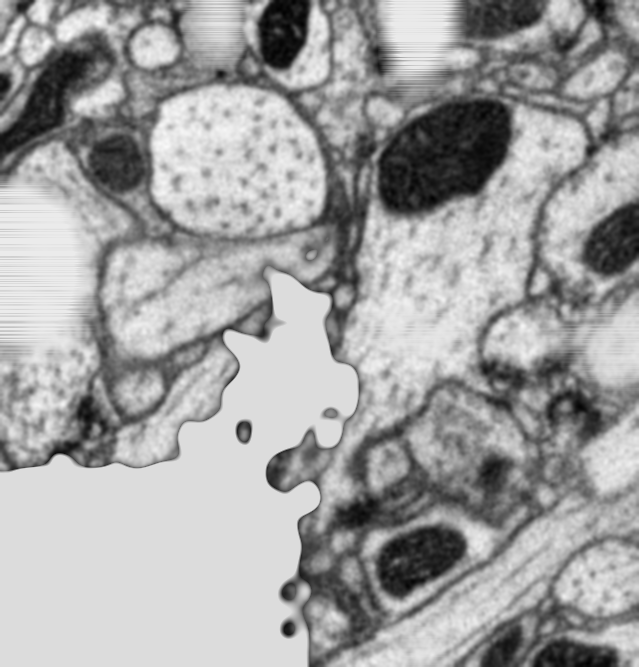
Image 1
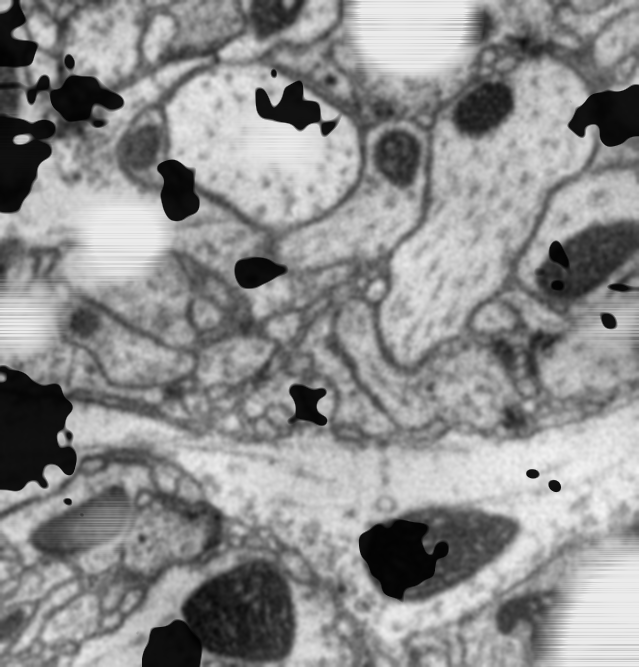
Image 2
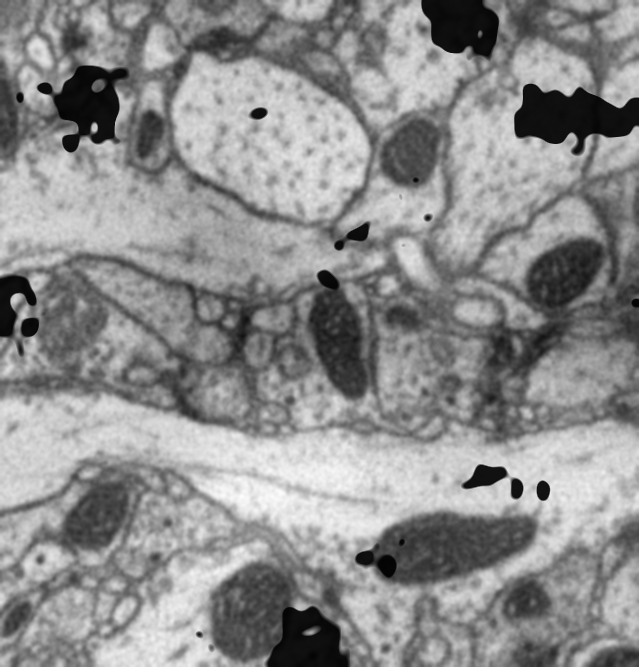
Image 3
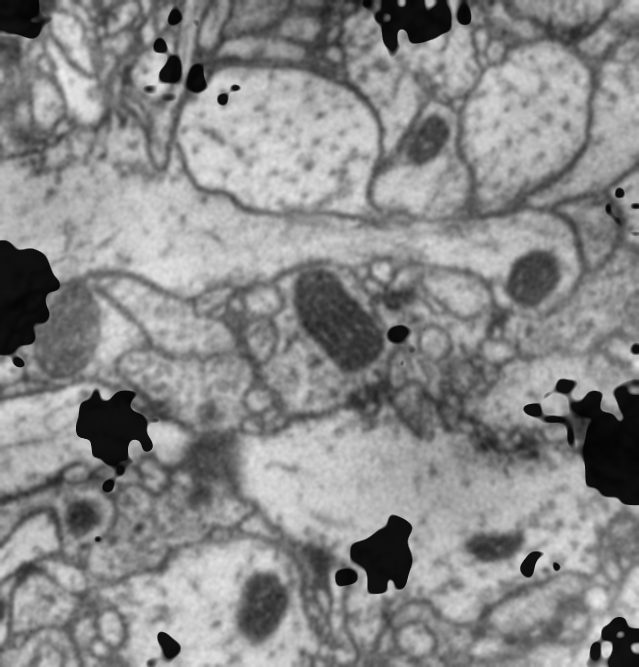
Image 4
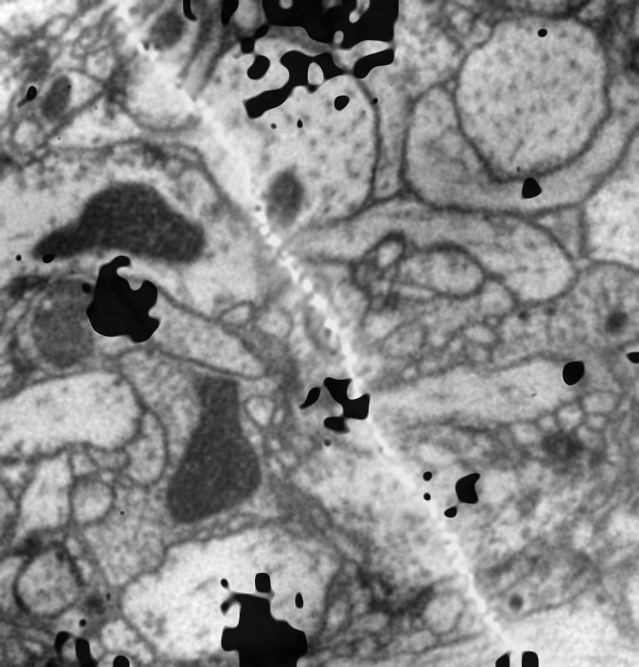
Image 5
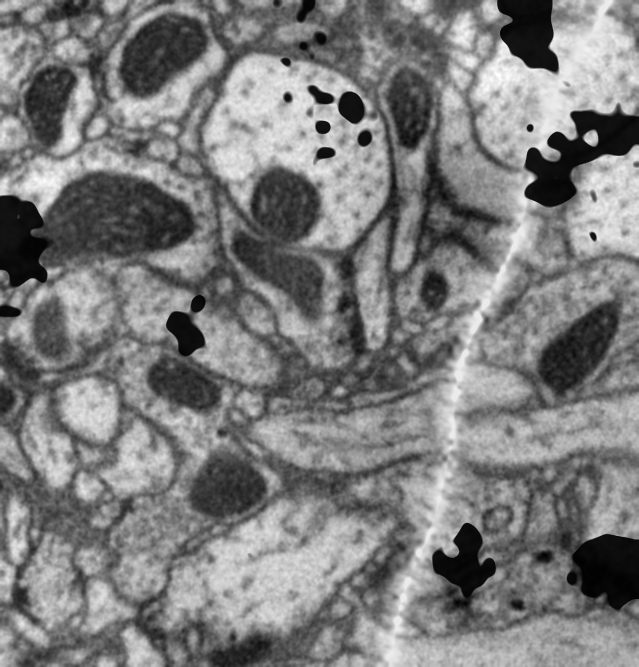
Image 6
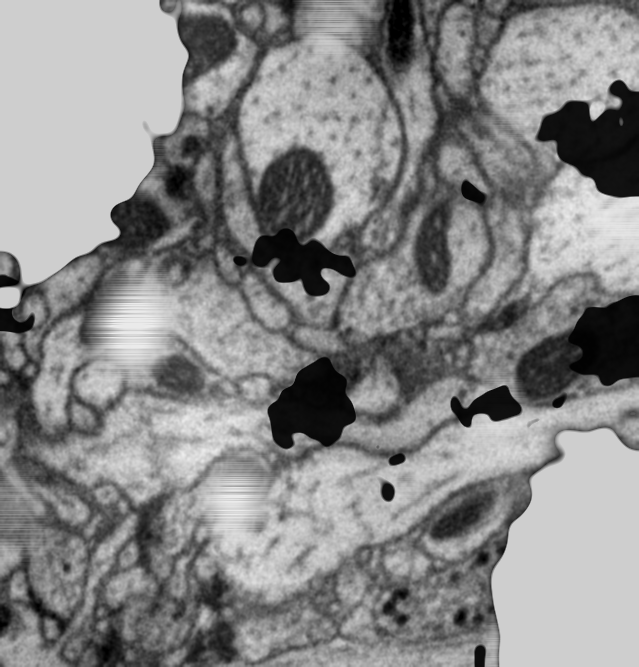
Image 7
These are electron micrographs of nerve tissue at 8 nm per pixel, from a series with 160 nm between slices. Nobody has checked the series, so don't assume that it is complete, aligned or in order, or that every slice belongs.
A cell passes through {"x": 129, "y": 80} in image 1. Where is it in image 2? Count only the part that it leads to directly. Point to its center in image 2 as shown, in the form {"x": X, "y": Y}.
{"x": 206, "y": 21}

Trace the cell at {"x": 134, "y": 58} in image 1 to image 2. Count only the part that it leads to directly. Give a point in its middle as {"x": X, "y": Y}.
{"x": 160, "y": 32}

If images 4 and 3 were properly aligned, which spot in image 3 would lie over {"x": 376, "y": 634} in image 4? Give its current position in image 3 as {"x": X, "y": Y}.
{"x": 389, "y": 626}

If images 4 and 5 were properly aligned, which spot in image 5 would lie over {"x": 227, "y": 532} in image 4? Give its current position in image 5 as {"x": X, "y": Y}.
{"x": 221, "y": 534}

